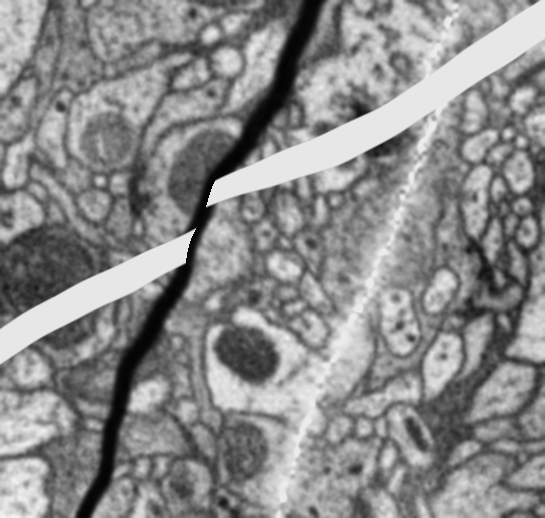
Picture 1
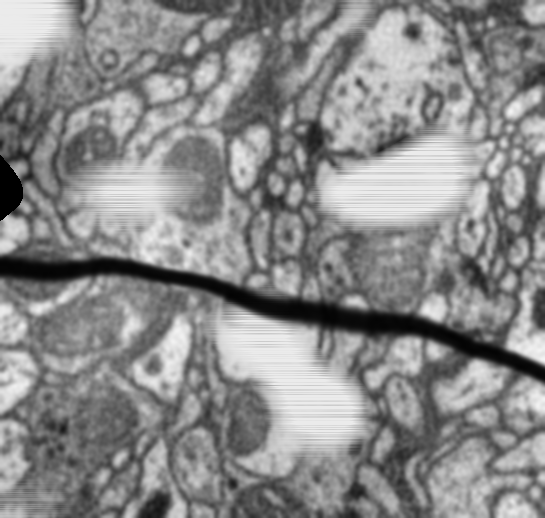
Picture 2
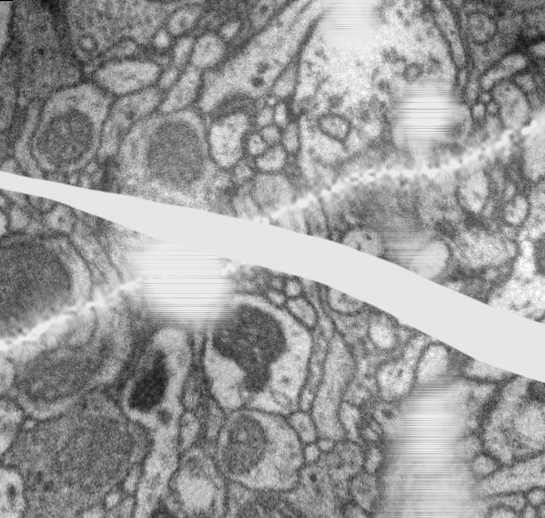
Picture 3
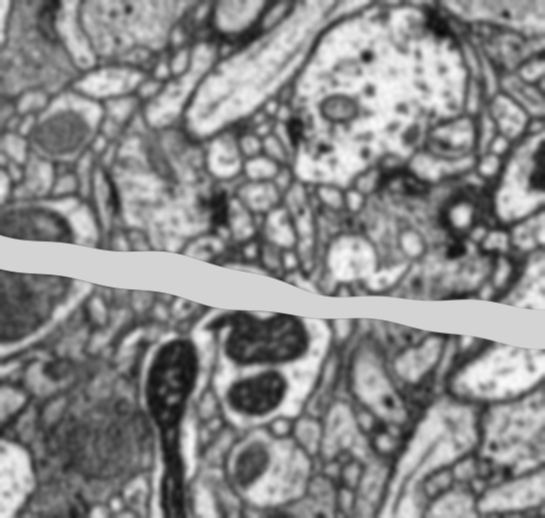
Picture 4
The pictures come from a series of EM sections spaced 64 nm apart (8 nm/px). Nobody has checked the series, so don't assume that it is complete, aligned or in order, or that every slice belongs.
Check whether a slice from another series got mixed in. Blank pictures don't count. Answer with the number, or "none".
none

